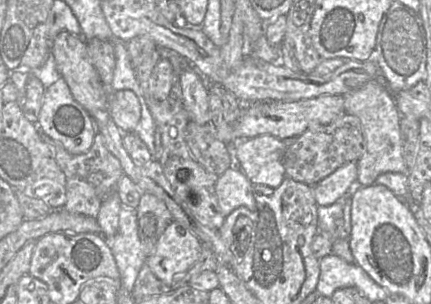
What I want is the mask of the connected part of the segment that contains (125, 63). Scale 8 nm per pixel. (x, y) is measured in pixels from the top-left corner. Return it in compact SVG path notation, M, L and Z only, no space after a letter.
M114 40L114 52L116 65L112 82L113 92L130 90L136 94L139 101L146 103L144 91L132 67L126 44Z

